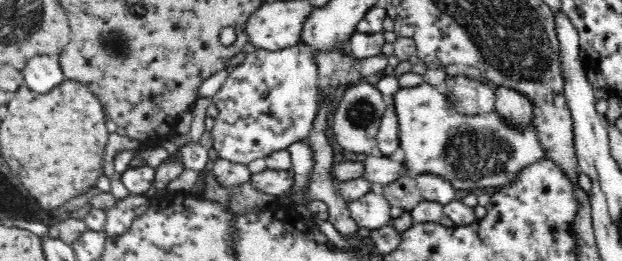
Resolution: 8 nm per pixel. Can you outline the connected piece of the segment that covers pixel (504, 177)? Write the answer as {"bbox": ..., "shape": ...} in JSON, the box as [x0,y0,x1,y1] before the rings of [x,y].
{"bbox":[394,83,547,191],"shape":[[[421,83],[415,87],[400,87],[394,94],[394,109],[399,123],[400,147],[405,152],[405,170],[418,175],[425,172],[435,174],[449,181],[457,191],[511,186],[522,168],[538,160],[547,159],[532,122],[521,130],[509,126],[496,110],[489,114],[473,116],[459,114],[447,95],[439,93],[428,83]]]}

